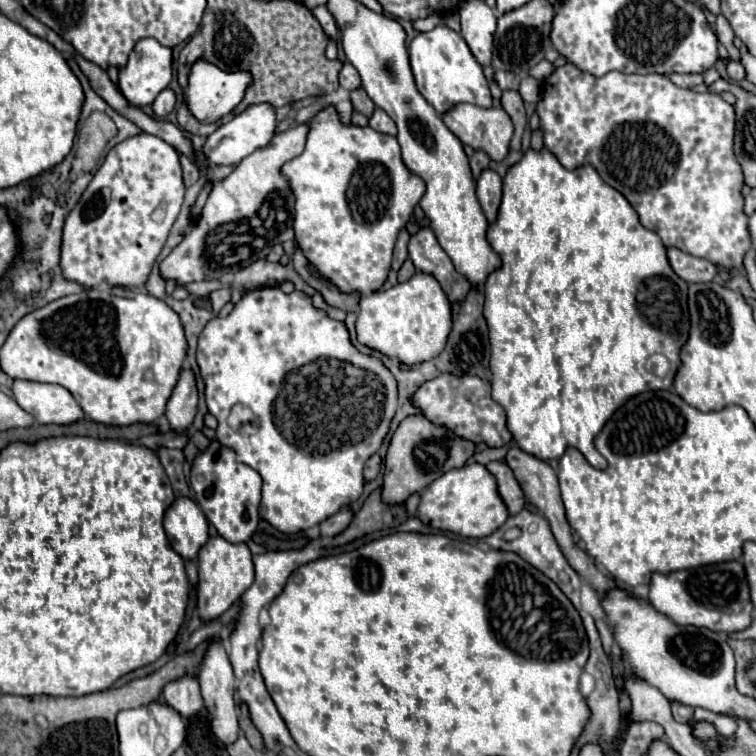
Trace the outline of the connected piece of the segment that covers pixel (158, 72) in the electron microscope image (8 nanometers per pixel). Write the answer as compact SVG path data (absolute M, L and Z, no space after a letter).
M140 39L136 47L130 53L130 59L126 67L120 67L118 71L118 87L122 95L134 105L134 107L146 107L154 103L158 93L168 87L172 79L172 49L160 45L156 39Z

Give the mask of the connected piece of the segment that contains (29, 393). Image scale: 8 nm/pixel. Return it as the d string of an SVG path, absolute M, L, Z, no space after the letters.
M14 379L12 391L16 403L26 413L30 413L36 423L68 425L84 417L84 411L80 409L72 393L62 385Z

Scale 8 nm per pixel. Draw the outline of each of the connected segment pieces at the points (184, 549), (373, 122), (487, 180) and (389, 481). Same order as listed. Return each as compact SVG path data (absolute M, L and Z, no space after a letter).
M176 497L172 501L172 505L164 513L164 529L172 543L172 549L178 555L182 555L184 559L196 559L200 547L208 541L208 521L206 521L204 513L200 511L200 507L188 497Z
M376 109L370 117L370 123L368 123L372 129L380 131L380 133L386 133L386 135L396 135L396 125L394 121L388 117L388 113L384 113L382 109Z
M484 169L476 183L476 195L486 219L492 223L502 201L502 177L492 169Z
M408 415L392 435L384 465L384 489L382 497L390 505L404 503L412 493L422 491L434 479L448 473L454 467L464 467L466 461L474 455L474 443L458 437L444 425L436 425L428 421L424 415Z

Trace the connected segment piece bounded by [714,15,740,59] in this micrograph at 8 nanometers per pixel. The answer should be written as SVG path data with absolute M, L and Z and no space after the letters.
M718 15L718 17L716 17L714 29L716 29L716 35L718 35L720 43L722 43L730 53L732 53L732 49L734 49L734 51L736 51L736 59L738 59L738 57L740 57L740 51L734 47L734 31L732 31L732 27L730 27L730 23L726 21L724 15Z

